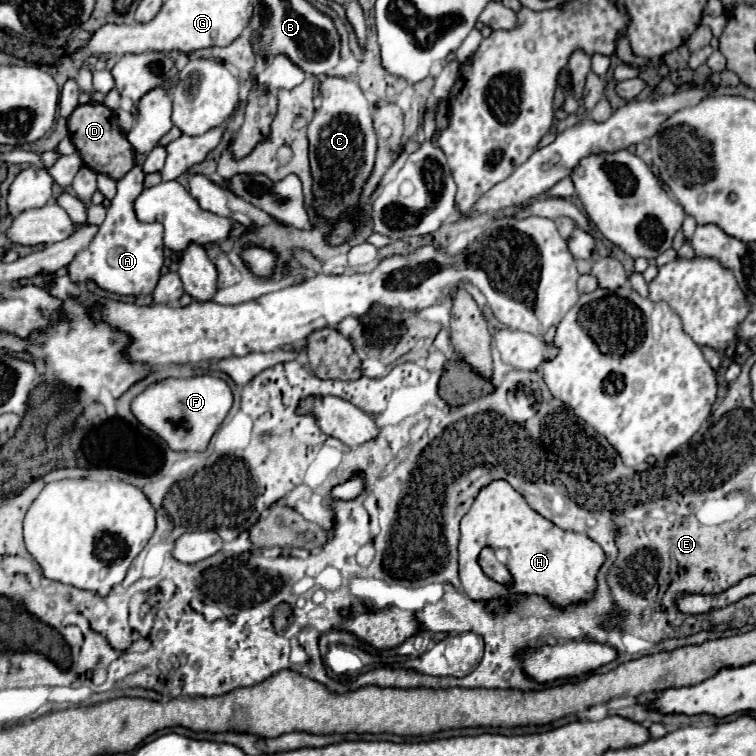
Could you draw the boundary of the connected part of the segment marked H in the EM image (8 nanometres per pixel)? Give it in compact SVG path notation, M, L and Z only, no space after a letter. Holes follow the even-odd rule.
M492 480L478 492L472 508L460 522L460 530L460 582L464 586L464 594L468 598L486 600L488 612L506 610L510 598L522 594L542 596L560 608L582 604L594 594L596 574L606 560L600 544L584 534L562 530L550 520L542 518L506 480ZM484 546L510 548L508 570L514 576L514 586L510 590L486 578L478 566L478 554Z

